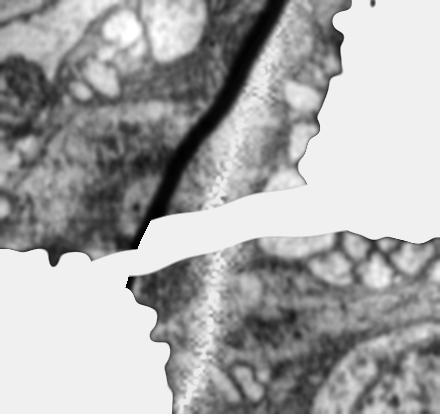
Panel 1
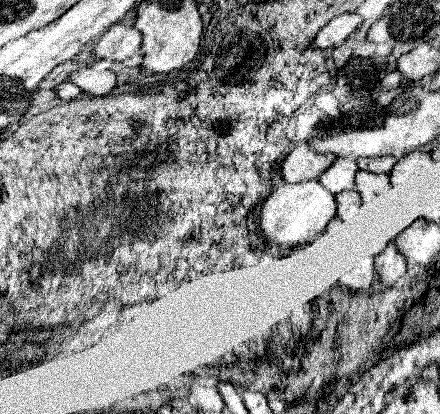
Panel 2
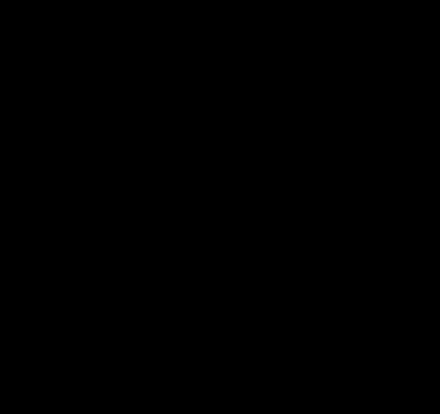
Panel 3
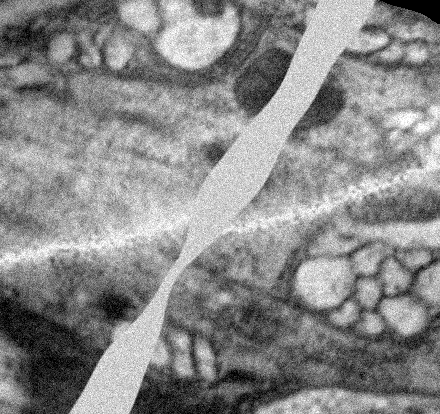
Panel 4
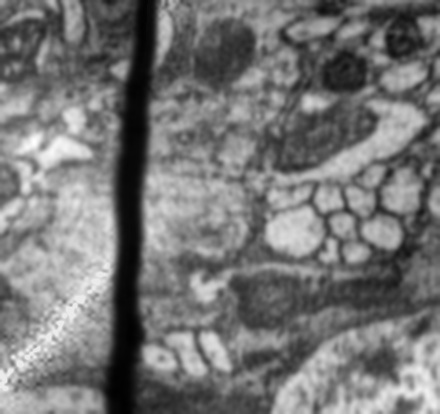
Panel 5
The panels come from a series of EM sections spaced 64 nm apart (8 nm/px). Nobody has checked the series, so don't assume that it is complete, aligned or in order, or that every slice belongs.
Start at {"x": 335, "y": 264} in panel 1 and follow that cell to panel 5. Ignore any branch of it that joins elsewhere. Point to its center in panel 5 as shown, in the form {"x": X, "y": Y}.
{"x": 331, "y": 255}

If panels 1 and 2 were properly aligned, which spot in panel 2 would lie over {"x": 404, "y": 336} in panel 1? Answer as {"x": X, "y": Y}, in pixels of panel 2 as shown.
{"x": 415, "y": 356}

